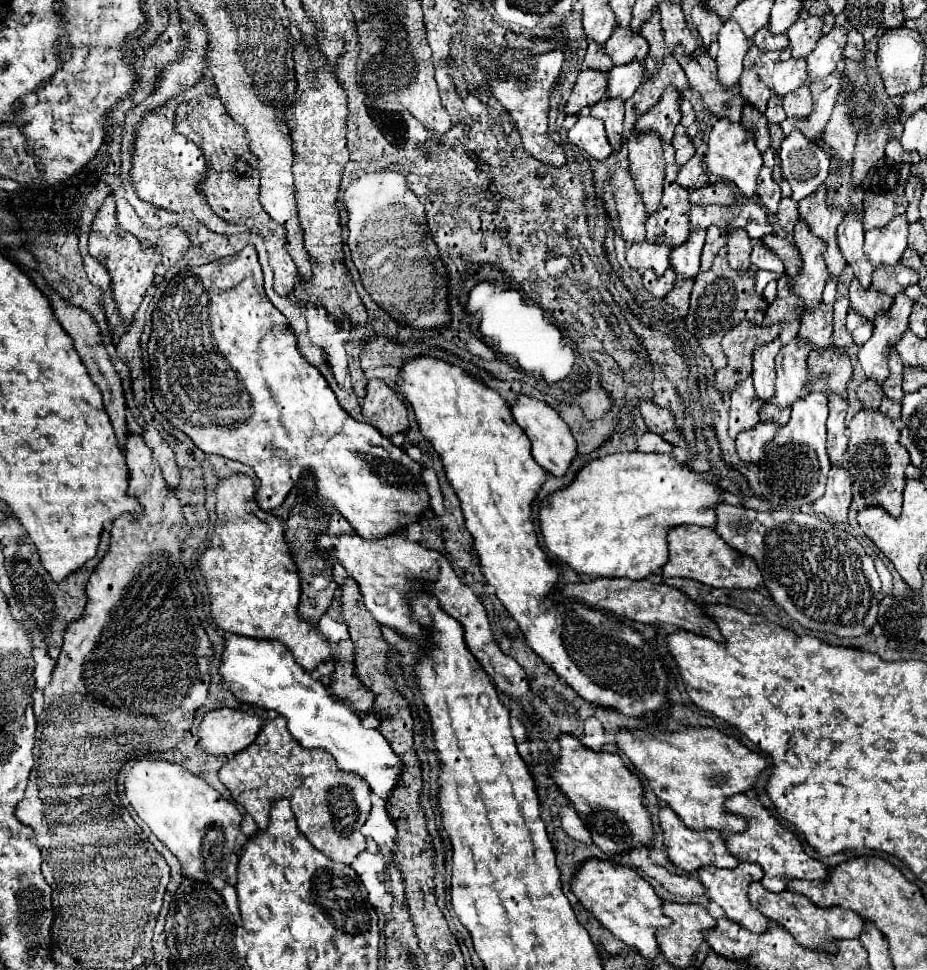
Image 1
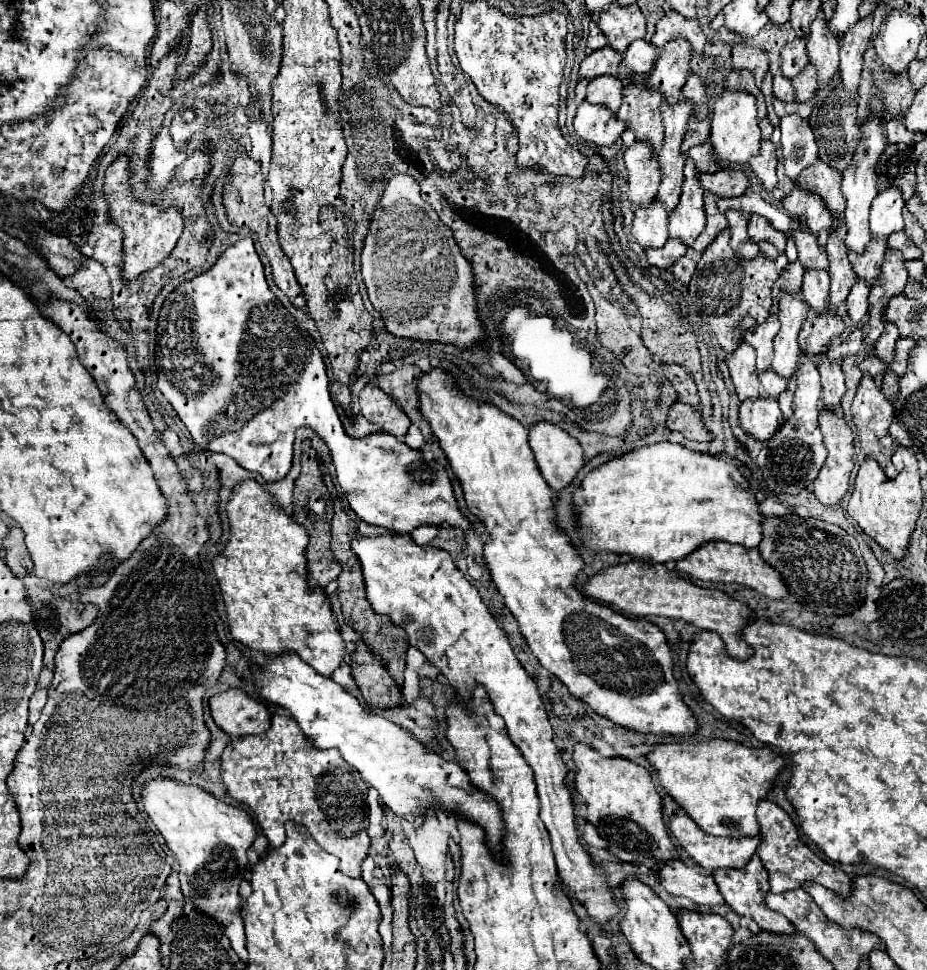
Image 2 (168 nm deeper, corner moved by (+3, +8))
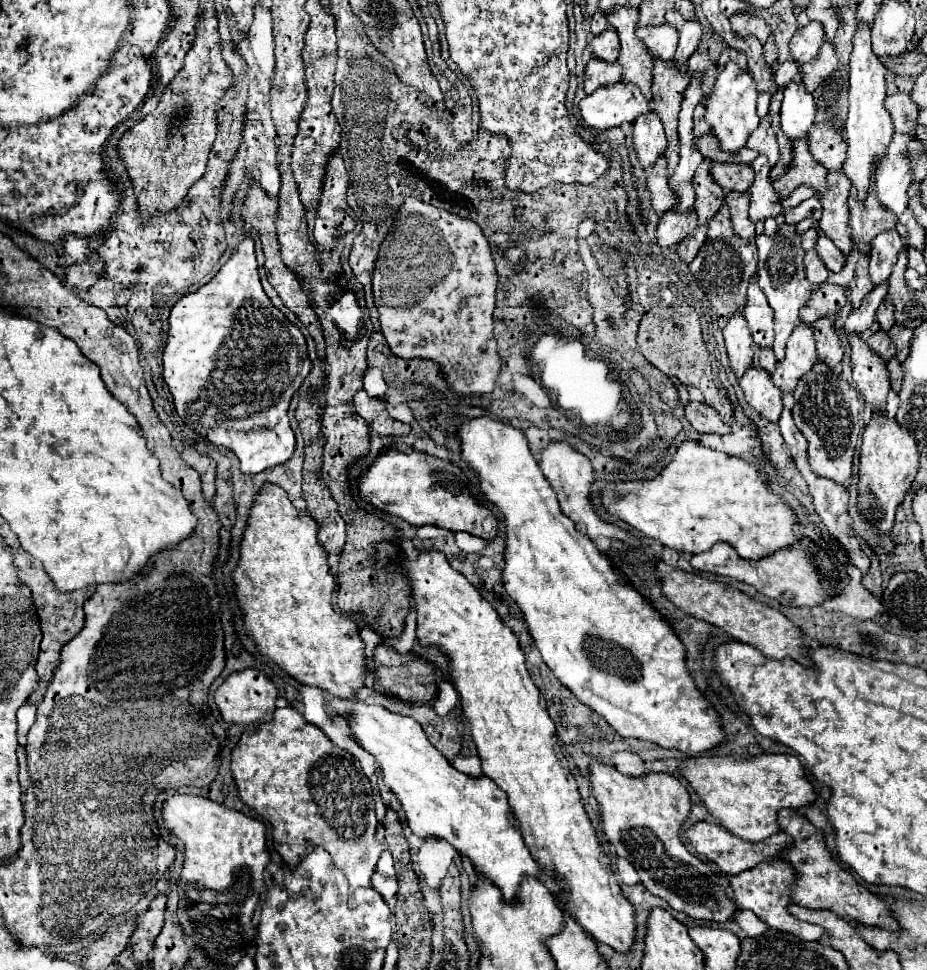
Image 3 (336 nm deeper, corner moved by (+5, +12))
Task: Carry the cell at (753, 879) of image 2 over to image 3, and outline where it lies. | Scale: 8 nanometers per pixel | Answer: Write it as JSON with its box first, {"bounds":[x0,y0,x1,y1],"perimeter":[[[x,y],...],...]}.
{"bounds":[730,859,826,941],"perimeter":[[[776,859],[770,863],[760,863],[754,869],[748,869],[740,875],[730,877],[730,887],[734,891],[734,901],[740,909],[750,909],[754,911],[764,923],[768,923],[768,927],[774,927],[778,931],[786,931],[792,933],[804,941],[818,941],[826,935],[826,931],[818,925],[812,923],[804,923],[796,917],[792,917],[788,913],[788,905],[792,903],[790,897],[790,887],[796,881],[796,871],[792,871],[792,867],[784,861],[784,859]]]}

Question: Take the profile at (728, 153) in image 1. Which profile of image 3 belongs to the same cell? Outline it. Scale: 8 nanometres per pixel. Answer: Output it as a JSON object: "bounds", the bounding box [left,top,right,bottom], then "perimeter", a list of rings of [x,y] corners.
{"bounds":[706,61,760,151],"perimeter":[[[728,61],[726,67],[722,69],[722,73],[716,79],[714,91],[710,93],[710,97],[706,99],[706,121],[712,127],[712,133],[720,139],[720,147],[724,151],[738,151],[746,145],[750,133],[758,127],[760,117],[756,113],[756,83],[750,75],[750,71],[742,71],[734,61]]]}

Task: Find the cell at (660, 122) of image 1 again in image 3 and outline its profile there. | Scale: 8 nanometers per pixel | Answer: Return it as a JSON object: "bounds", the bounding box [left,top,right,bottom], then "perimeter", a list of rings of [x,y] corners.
{"bounds":[666,11,702,65],"perimeter":[[[668,11],[668,13],[666,13],[666,21],[668,21],[670,25],[674,25],[674,27],[678,29],[678,33],[680,33],[680,43],[678,43],[674,61],[680,63],[680,65],[684,65],[684,63],[688,61],[688,57],[690,57],[690,55],[696,51],[696,47],[698,47],[698,41],[700,41],[700,37],[702,37],[702,27],[700,27],[700,23],[698,23],[696,17],[684,19],[684,17],[680,17],[680,13],[676,13],[676,11]]]}

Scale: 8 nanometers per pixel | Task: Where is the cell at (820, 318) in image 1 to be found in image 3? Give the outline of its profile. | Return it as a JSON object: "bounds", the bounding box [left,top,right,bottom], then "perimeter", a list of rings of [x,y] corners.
{"bounds":[804,249,828,287],"perimeter":[[[814,249],[806,251],[806,255],[804,255],[804,271],[806,271],[806,279],[814,287],[822,285],[828,279],[828,269],[826,269],[824,261],[820,261],[820,257],[818,257],[818,253]]]}

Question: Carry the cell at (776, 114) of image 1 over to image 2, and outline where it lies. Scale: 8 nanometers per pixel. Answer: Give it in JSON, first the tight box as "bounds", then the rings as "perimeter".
{"bounds":[774,75,794,101],"perimeter":[[[776,75],[774,77],[774,97],[780,101],[794,101],[792,97],[792,85],[790,79],[786,79],[784,75]]]}

